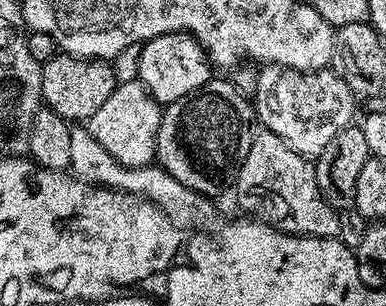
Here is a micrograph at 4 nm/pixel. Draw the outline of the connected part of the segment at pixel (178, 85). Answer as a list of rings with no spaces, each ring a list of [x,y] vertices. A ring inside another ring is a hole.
[[[185,31],[177,33],[165,33],[161,37],[153,37],[148,43],[142,44],[139,51],[139,75],[138,82],[142,83],[144,89],[152,95],[153,98],[161,105],[166,105],[201,89],[213,77],[213,64],[207,58],[207,52],[198,43],[193,36],[188,35]]]

